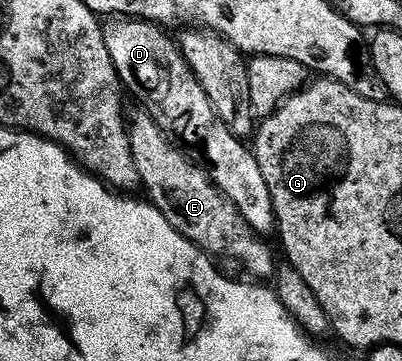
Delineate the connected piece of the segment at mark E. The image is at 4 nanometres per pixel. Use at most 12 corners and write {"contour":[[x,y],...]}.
{"contour":[[149,113],[128,144],[145,197],[207,254],[258,274],[276,261]]}

